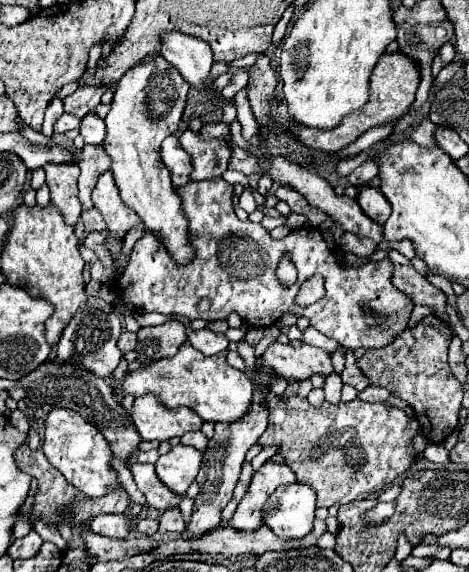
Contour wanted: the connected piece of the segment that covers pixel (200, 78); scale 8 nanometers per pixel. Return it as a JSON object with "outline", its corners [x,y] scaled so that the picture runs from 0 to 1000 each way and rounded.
{"outline":[[[360,54],[343,61],[339,93],[382,121],[403,149],[420,156],[450,156],[450,145],[437,149],[437,138],[454,114],[454,93],[437,72],[394,58]]]}

